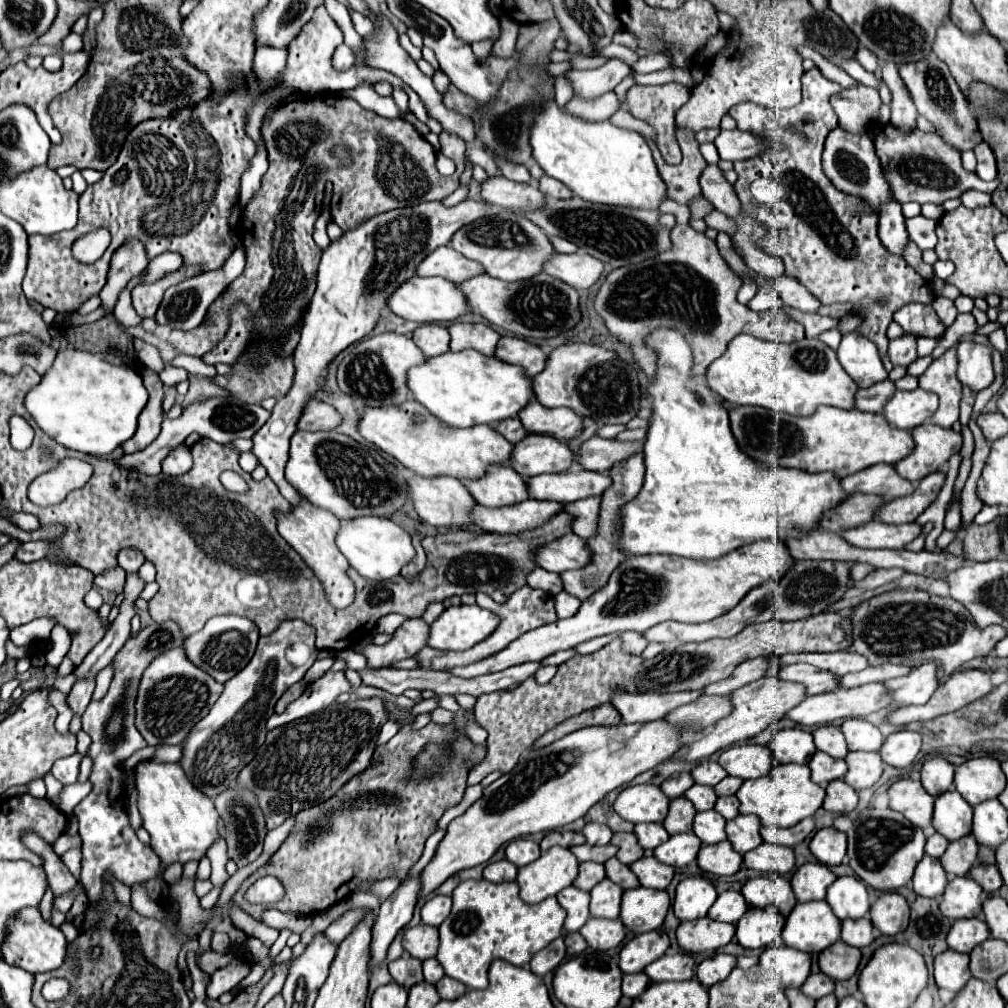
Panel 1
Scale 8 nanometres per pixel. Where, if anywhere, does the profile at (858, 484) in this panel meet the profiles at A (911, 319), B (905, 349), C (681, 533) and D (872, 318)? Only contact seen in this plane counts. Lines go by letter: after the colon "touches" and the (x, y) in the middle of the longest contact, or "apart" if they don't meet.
A: apart
B: apart
C: touches (842, 488)
D: apart

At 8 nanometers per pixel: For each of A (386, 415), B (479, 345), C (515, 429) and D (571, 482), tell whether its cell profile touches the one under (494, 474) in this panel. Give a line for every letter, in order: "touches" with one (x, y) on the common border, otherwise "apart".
A: touches (484, 471)
B: apart
C: apart
D: touches (526, 488)

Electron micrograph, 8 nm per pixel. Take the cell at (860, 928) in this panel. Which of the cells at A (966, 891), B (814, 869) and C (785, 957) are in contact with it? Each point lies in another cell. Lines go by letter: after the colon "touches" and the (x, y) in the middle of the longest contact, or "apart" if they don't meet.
A: apart
B: apart
C: apart

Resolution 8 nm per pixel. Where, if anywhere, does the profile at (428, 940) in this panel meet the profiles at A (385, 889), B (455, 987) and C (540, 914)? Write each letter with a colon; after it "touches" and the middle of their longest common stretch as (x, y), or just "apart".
A: apart
B: apart
C: touches (439, 942)

